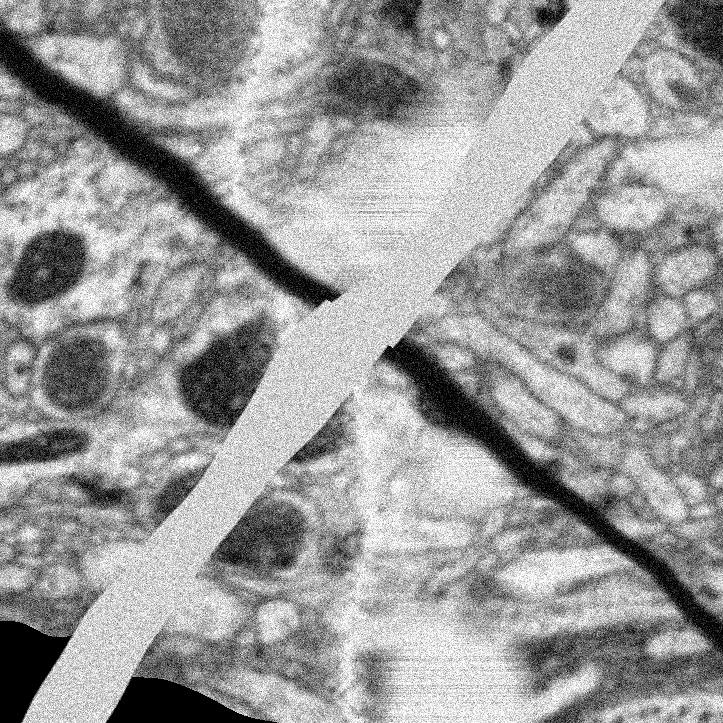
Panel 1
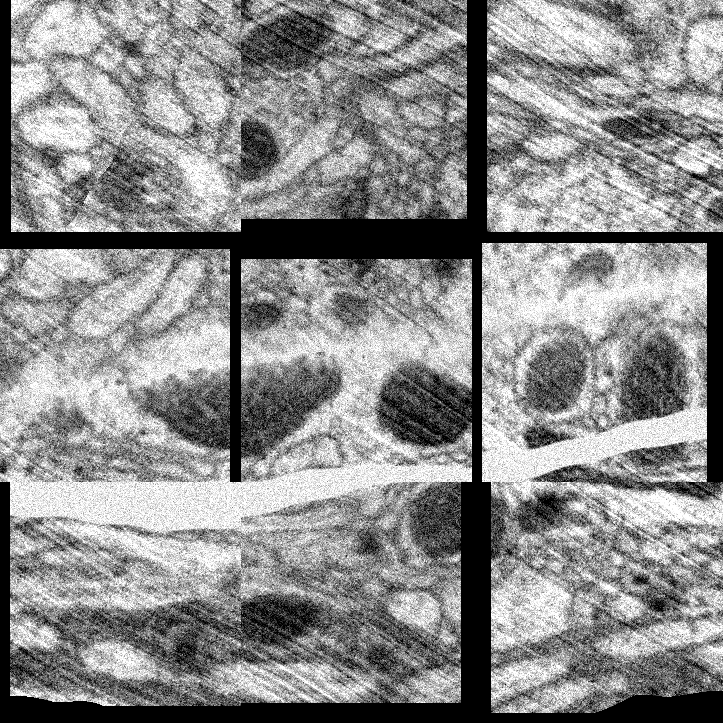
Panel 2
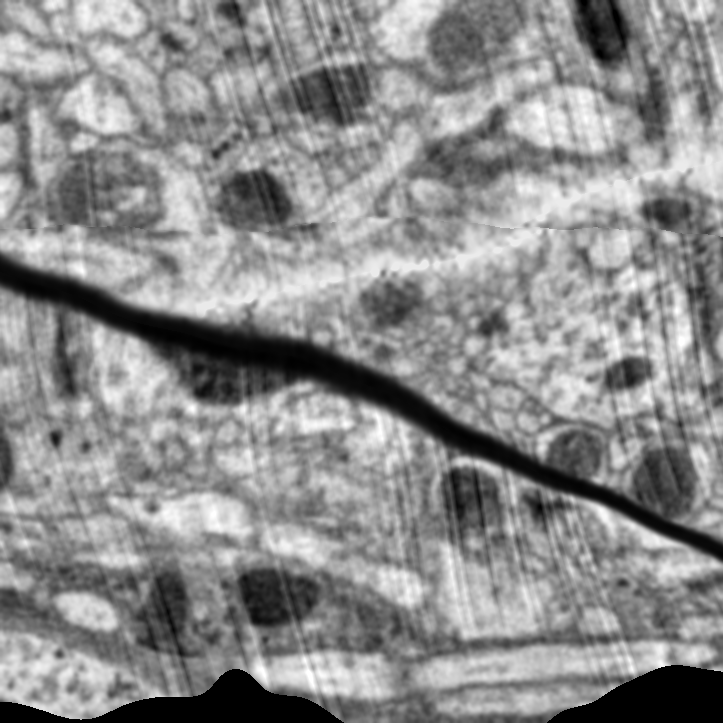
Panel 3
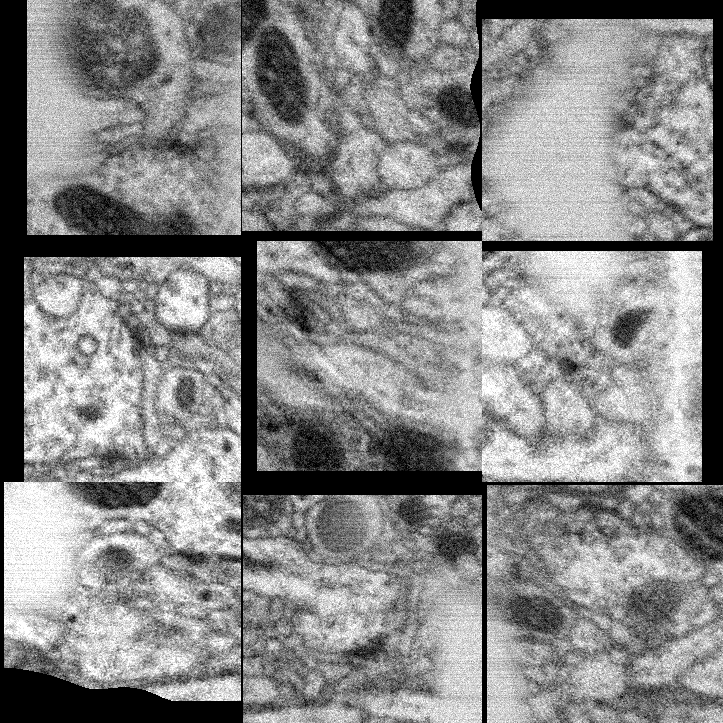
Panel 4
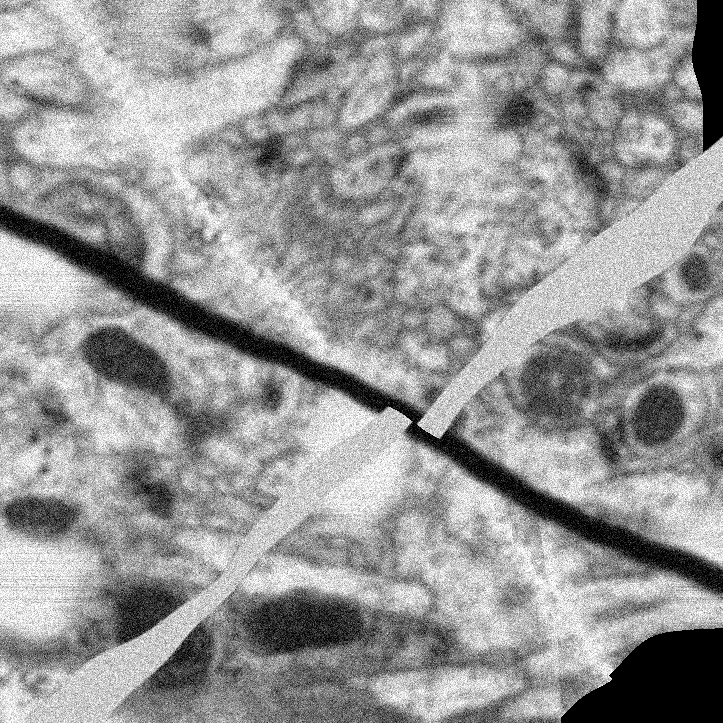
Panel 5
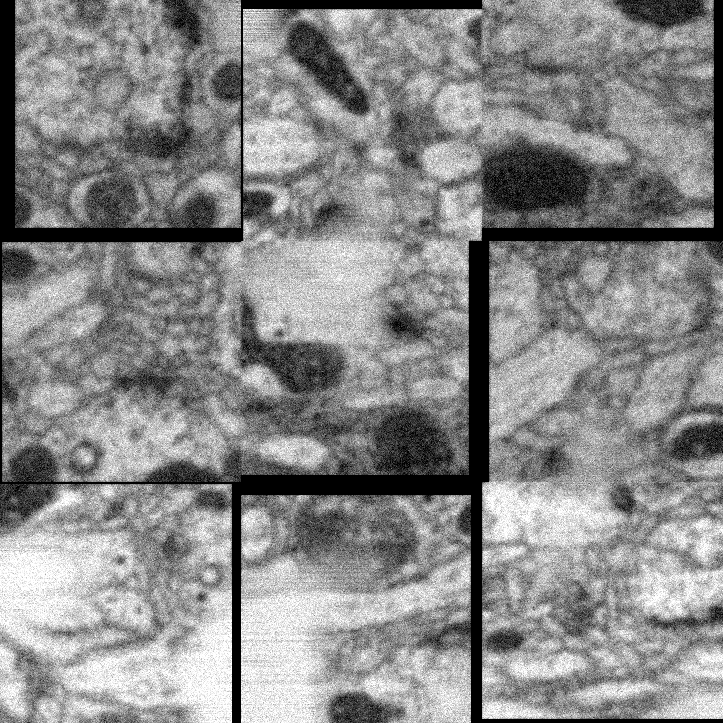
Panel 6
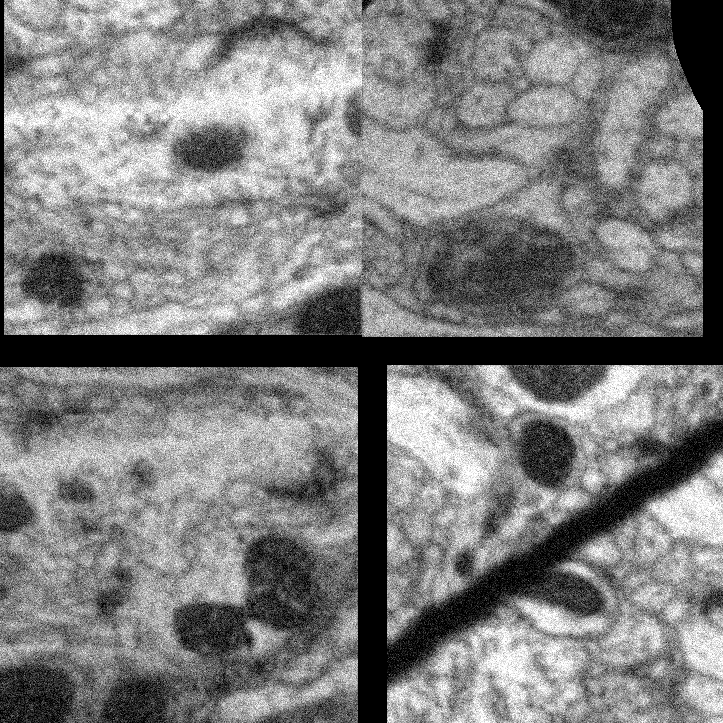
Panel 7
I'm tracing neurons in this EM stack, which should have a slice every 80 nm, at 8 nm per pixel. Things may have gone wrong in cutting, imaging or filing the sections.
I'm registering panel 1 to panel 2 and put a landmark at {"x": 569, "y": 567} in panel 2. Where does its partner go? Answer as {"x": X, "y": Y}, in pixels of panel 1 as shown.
{"x": 86, "y": 539}

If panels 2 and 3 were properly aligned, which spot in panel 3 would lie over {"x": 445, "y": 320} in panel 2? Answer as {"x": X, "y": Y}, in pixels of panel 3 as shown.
{"x": 487, "y": 373}

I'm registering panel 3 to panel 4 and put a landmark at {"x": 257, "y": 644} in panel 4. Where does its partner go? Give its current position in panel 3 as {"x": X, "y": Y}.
{"x": 584, "y": 570}

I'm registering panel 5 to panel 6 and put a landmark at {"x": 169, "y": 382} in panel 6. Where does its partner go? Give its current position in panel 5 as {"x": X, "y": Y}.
{"x": 351, "y": 316}

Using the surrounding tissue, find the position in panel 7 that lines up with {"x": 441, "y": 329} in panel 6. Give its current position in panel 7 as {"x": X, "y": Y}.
{"x": 87, "y": 602}

